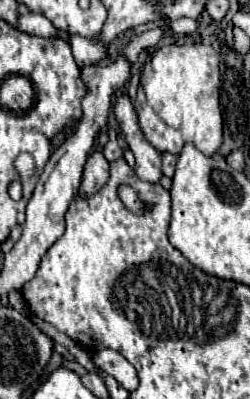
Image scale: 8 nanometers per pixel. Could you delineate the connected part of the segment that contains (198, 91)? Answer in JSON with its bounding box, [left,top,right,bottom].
[134,43,222,157]

